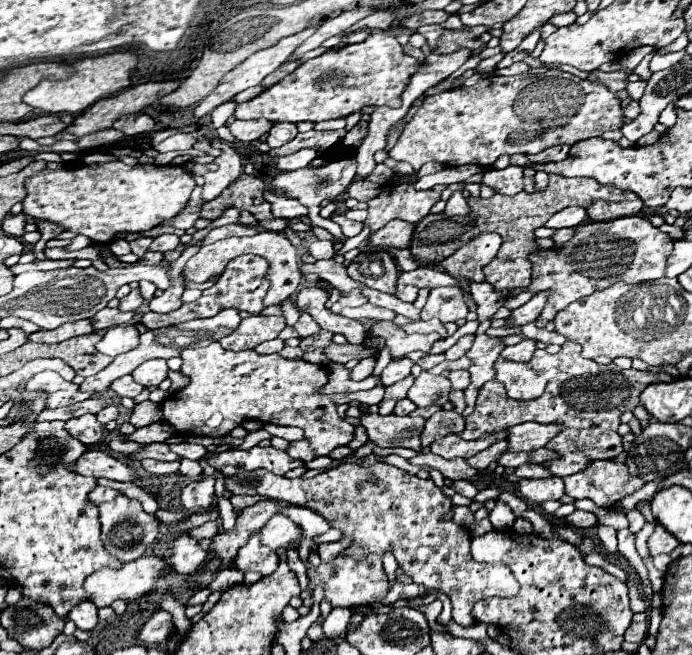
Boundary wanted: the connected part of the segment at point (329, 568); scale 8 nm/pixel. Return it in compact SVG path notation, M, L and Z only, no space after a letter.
M367 555L363 563L355 561L353 557L335 557L331 563L311 567L307 571L311 587L317 587L319 583L325 585L325 599L333 607L355 607L355 605L369 605L373 601L379 601L387 593L387 575L383 571L381 559L377 555Z

